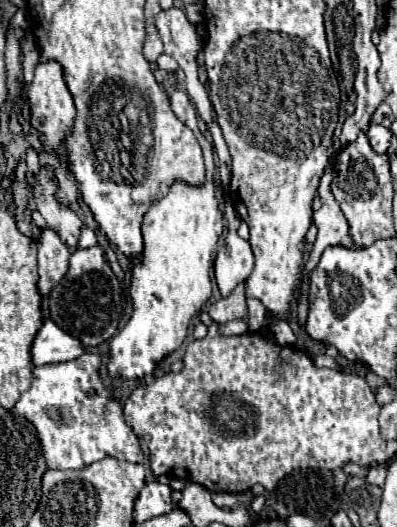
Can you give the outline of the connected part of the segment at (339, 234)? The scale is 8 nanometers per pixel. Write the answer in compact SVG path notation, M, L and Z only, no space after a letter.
M331 164L325 168L325 174L323 174L321 184L319 184L319 196L321 196L323 206L313 214L313 220L319 228L319 234L317 234L317 240L313 244L313 252L309 256L309 262L303 268L303 284L301 284L303 296L299 298L299 306L297 306L297 324L299 326L305 326L305 322L307 322L307 286L309 286L307 274L319 262L321 252L327 246L337 246L337 244L341 244L345 248L357 248L355 242L351 242L349 224L347 224L339 204L335 202L331 190L329 190L329 182L331 182Z

